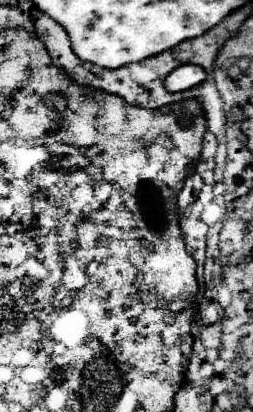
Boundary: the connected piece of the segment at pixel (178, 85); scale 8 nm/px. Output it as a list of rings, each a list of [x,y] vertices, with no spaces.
[[[183,64],[181,68],[175,68],[165,80],[165,88],[169,92],[183,92],[183,90],[189,90],[197,84],[201,84],[205,80],[207,72],[201,68],[201,66],[195,66],[195,64]]]

